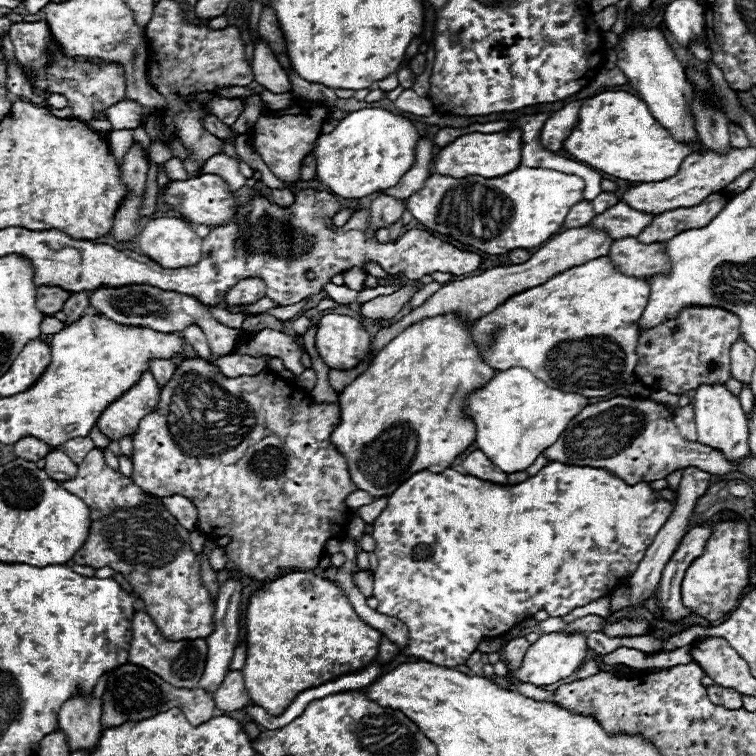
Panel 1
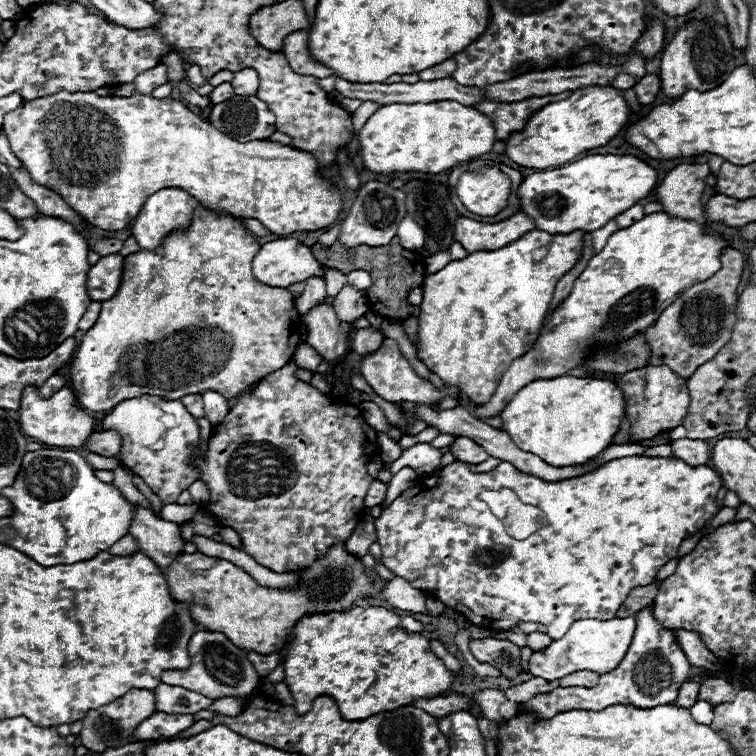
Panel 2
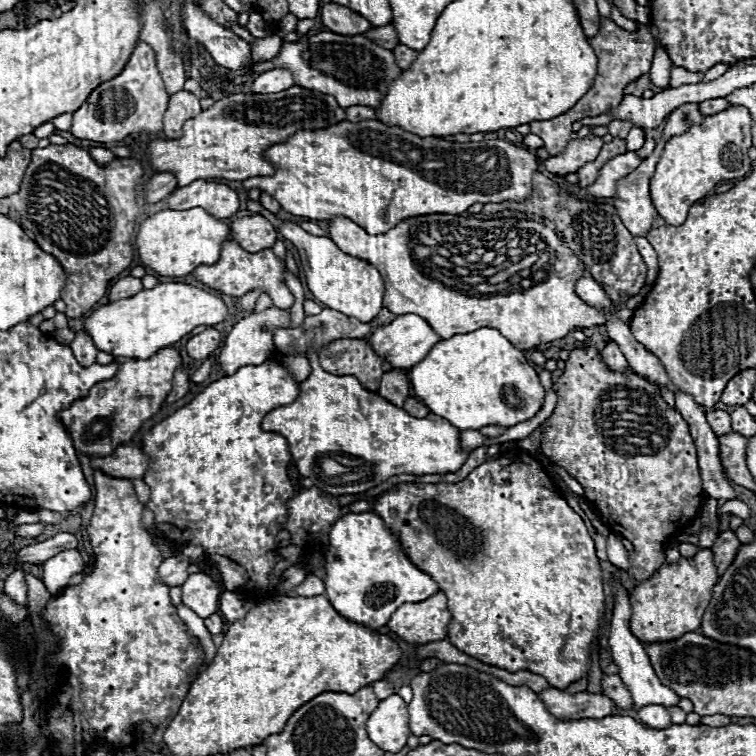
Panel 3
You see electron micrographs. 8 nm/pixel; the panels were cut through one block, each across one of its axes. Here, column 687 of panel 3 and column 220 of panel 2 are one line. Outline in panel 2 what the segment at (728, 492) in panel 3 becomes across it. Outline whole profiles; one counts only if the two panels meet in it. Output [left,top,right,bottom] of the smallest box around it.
[202,390,230,424]

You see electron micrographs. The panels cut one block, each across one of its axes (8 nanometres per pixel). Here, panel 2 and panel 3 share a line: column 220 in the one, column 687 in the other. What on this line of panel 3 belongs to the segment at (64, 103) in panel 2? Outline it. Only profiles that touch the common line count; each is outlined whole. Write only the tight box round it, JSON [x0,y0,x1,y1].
[650,106,752,226]

